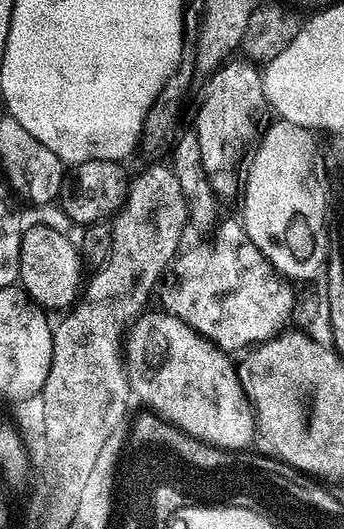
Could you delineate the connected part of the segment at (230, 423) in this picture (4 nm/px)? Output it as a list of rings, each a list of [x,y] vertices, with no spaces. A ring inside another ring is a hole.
[[[164,309],[144,311],[133,321],[128,339],[124,341],[124,368],[133,396],[144,401],[151,412],[209,446],[228,451],[251,446],[248,444],[256,433],[256,418],[231,354]]]

